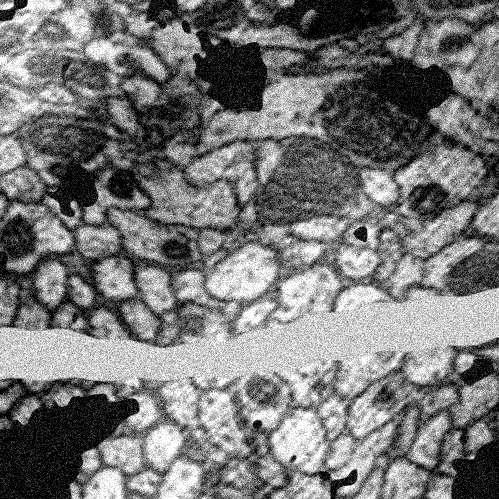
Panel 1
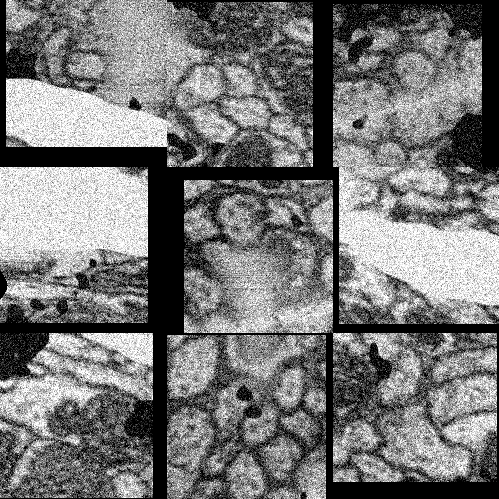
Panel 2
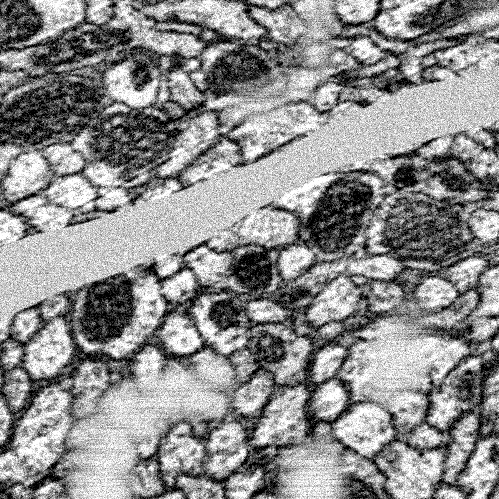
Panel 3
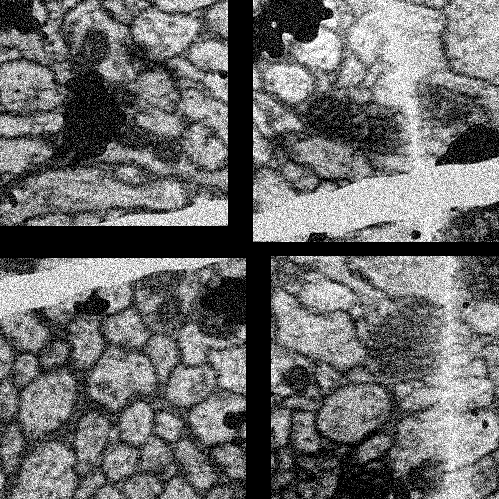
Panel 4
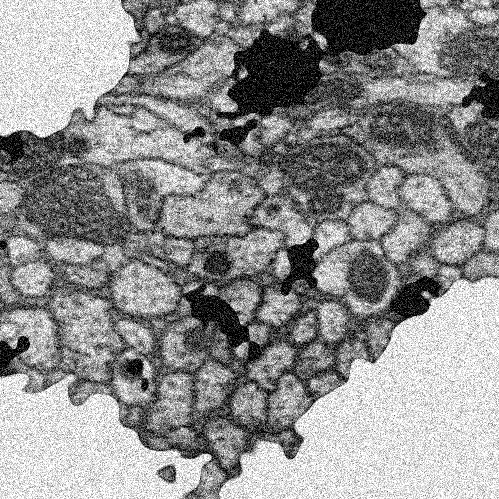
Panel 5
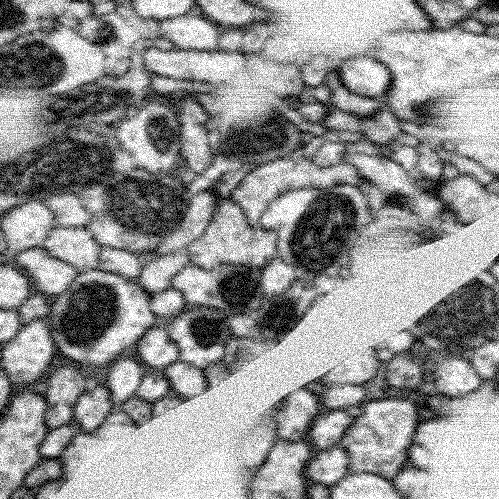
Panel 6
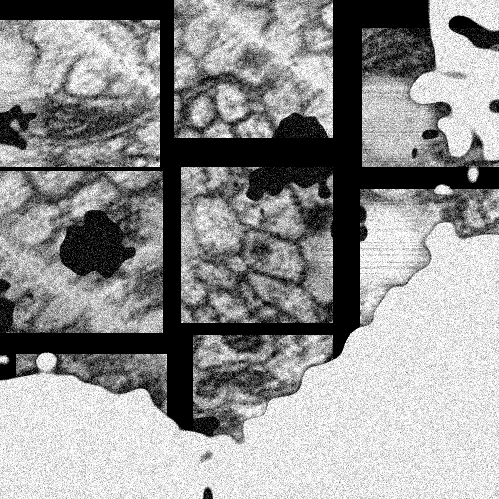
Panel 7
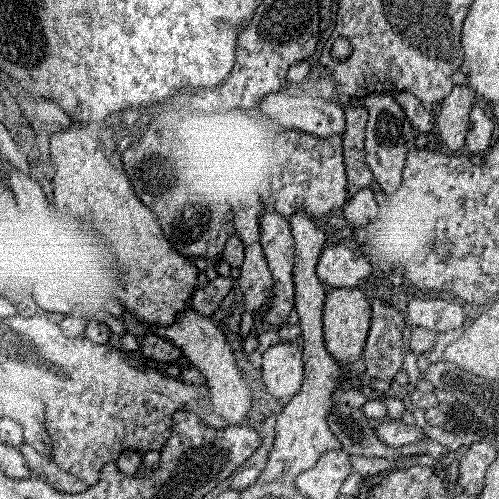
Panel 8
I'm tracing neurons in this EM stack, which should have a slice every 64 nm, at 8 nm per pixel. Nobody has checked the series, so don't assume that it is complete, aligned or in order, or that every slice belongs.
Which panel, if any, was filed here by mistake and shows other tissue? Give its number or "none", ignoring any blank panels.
8

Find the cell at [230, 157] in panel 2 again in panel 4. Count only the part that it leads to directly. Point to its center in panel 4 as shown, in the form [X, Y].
[119, 375]

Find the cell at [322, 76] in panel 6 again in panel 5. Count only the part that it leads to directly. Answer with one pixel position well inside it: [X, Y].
[153, 21]

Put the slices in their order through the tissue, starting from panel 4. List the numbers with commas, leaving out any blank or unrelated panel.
4, 7, 1, 5, 2, 3, 6

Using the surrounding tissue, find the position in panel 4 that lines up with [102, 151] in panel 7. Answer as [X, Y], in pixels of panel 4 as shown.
[385, 164]

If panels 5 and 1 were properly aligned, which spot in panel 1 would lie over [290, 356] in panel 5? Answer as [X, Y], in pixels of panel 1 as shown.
[95, 331]

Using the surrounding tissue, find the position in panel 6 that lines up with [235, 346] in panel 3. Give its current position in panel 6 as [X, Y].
[217, 362]

